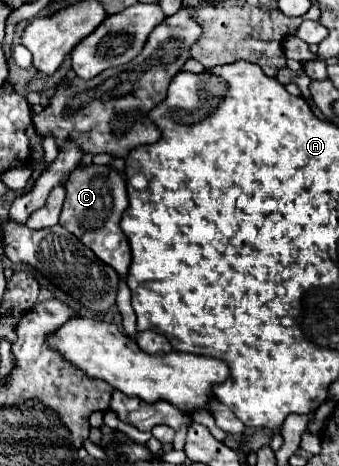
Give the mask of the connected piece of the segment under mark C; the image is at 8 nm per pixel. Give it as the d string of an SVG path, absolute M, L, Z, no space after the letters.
M86 164L78 166L70 174L64 188L66 198L60 214L60 226L72 232L84 246L88 246L102 262L110 264L120 276L126 276L130 266L130 246L118 226L122 212L128 208L124 178L108 166Z

